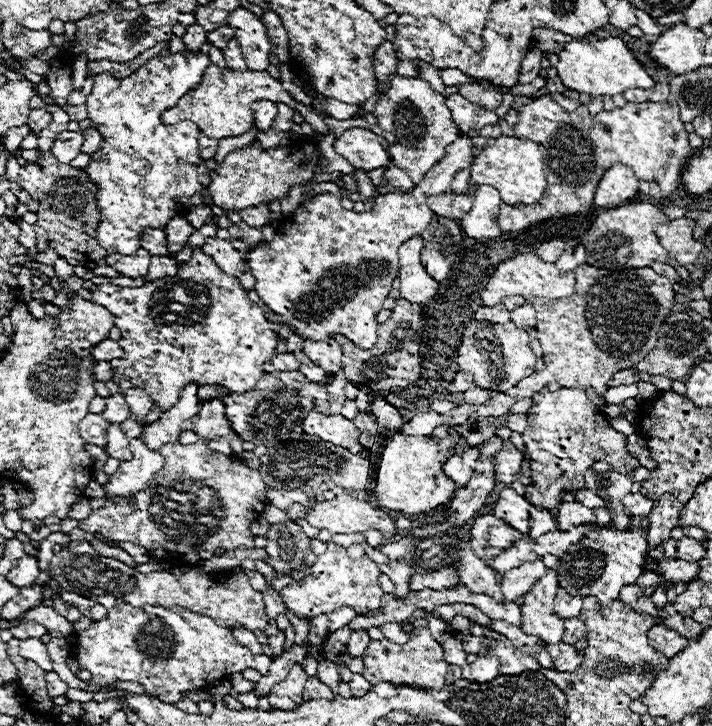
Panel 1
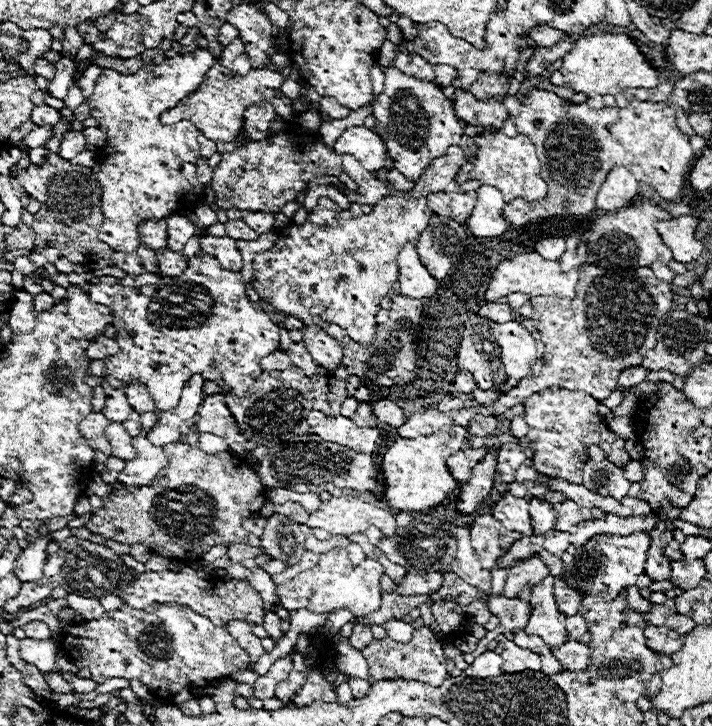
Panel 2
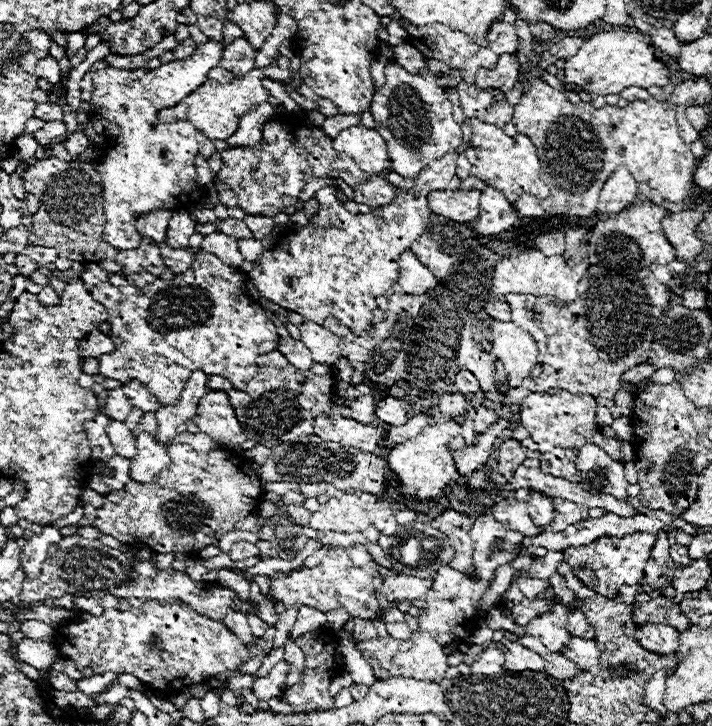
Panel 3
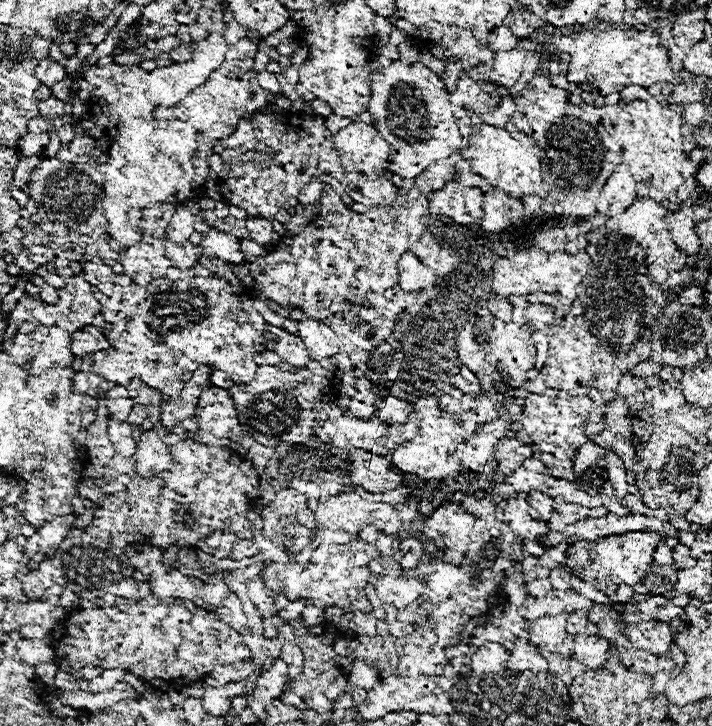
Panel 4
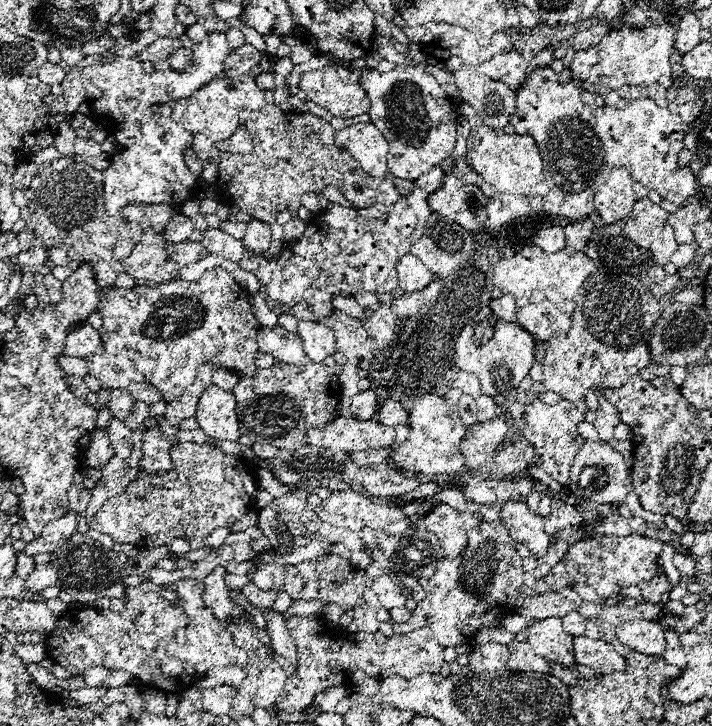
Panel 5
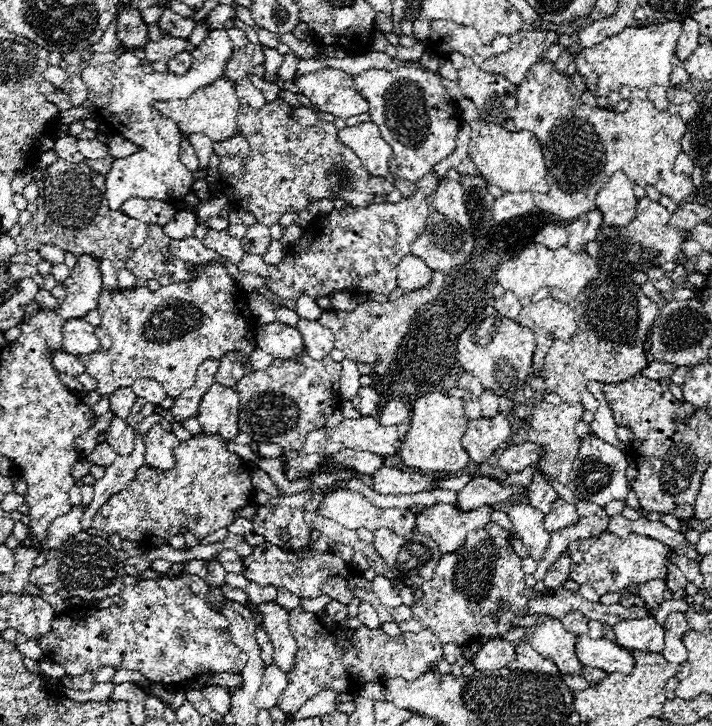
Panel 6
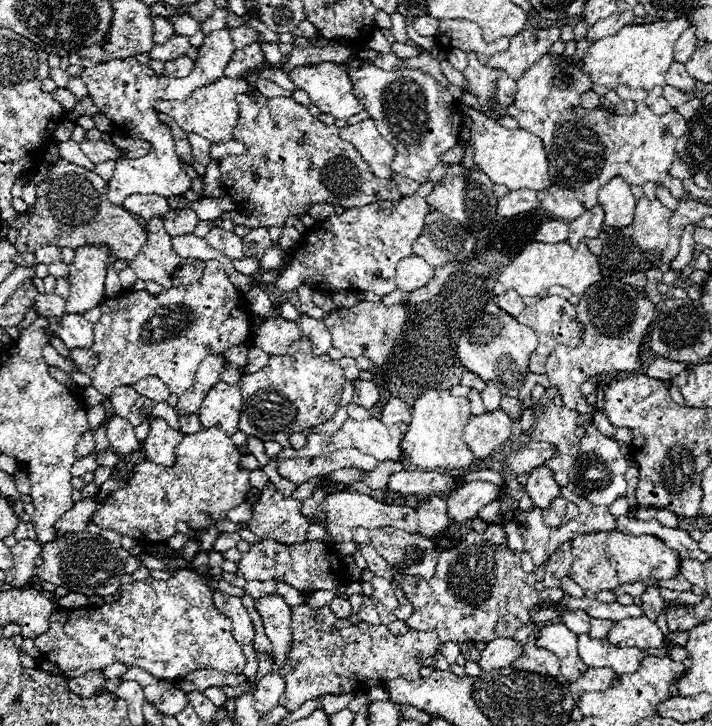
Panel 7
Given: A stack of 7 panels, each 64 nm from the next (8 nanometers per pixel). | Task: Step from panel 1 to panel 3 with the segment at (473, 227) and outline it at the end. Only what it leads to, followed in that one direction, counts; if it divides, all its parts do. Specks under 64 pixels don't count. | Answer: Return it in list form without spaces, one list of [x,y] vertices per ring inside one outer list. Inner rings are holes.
[[[492,186],[480,192],[480,214],[474,220],[474,230],[482,236],[492,236],[506,232],[516,222],[512,214],[512,204],[504,198],[504,194]]]

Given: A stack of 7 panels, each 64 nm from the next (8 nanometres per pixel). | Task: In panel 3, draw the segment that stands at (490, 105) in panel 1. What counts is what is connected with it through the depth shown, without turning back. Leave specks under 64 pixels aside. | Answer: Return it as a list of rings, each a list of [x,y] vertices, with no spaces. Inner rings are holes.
[[[502,54],[502,58],[492,70],[478,70],[476,88],[480,90],[494,88],[506,94],[508,90],[514,88],[516,80],[518,80],[518,58],[510,54]]]

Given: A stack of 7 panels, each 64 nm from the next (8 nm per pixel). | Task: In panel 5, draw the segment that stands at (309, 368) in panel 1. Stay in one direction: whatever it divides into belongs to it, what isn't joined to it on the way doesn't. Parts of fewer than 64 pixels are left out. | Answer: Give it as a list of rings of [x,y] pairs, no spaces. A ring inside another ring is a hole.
[[[282,326],[276,328],[262,328],[258,332],[258,348],[260,352],[276,356],[280,362],[300,366],[304,354],[302,340],[296,332],[288,332]]]

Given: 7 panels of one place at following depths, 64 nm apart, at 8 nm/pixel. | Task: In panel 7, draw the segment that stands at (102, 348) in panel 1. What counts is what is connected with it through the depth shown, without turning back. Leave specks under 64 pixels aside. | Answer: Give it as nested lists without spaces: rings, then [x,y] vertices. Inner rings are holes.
[[[68,314],[62,318],[58,338],[70,350],[72,348],[92,348],[92,344],[94,344],[92,324],[82,314]]]

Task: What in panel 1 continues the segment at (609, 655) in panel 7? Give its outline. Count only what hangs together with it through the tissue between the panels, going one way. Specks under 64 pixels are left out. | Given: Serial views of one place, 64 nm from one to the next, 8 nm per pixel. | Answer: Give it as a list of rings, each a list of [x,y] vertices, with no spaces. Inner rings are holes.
[[[560,642],[560,644],[544,644],[544,648],[546,648],[546,652],[552,656],[552,660],[554,660],[554,670],[556,670],[556,672],[576,670],[576,668],[580,666],[580,662],[582,662],[582,656],[584,656],[584,652],[578,654],[574,646],[562,644],[562,642]]]

